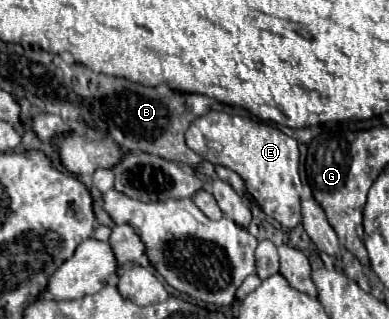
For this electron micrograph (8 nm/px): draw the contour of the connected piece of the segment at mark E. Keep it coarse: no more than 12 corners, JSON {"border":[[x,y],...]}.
{"border":[[209,111],[185,143],[235,171],[265,215],[301,223],[299,147],[277,127]]}

